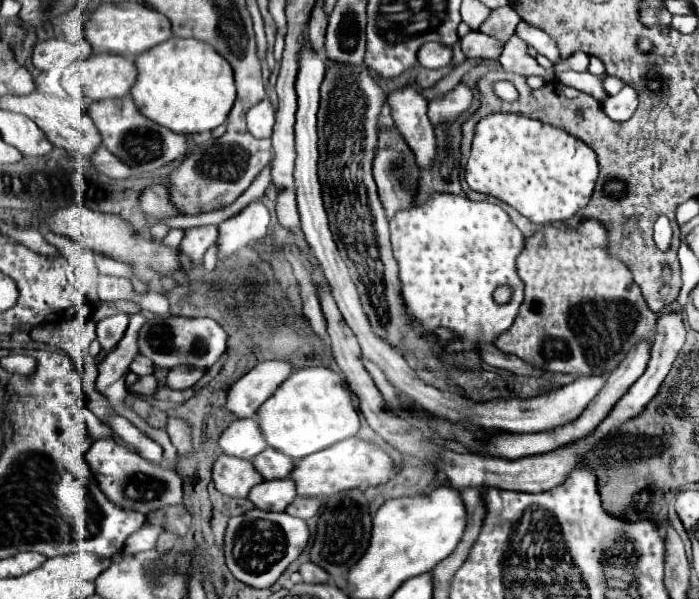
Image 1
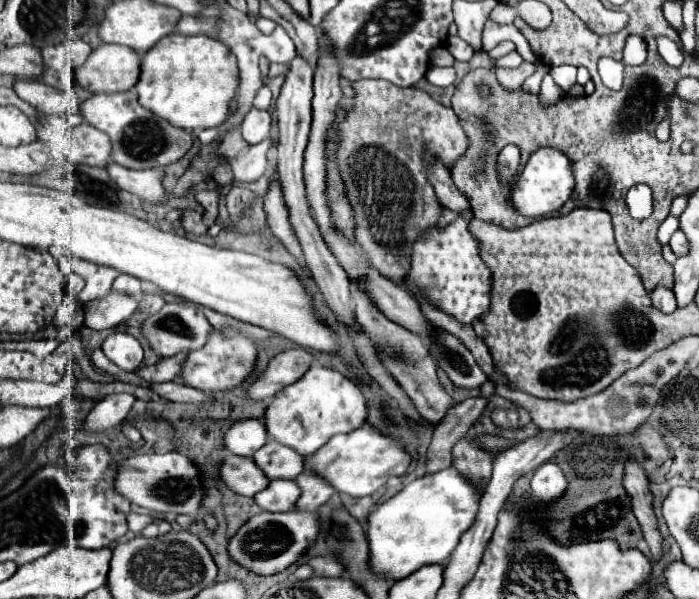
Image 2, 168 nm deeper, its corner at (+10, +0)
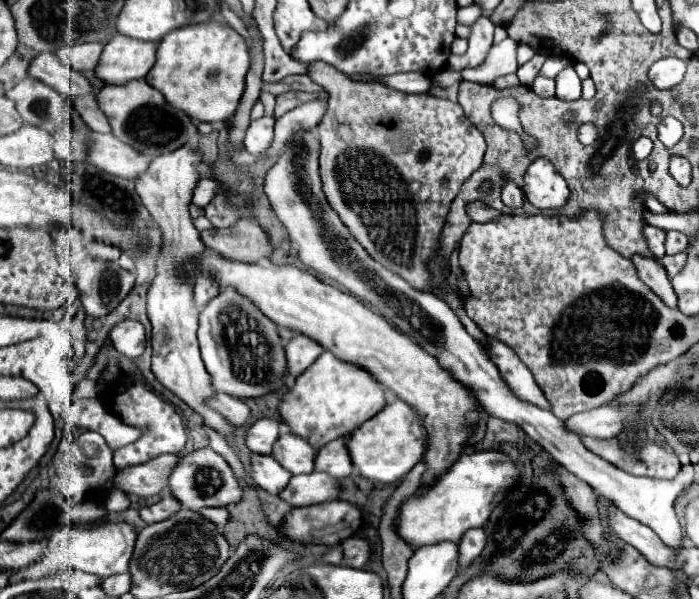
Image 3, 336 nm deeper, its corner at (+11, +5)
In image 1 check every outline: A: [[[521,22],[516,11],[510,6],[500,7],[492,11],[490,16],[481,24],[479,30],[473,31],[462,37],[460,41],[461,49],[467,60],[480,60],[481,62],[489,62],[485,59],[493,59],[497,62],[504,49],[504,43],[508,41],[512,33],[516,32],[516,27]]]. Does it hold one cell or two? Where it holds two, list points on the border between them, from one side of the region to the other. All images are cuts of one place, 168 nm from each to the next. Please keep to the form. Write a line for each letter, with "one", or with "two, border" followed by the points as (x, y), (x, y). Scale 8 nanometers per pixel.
A: two, border (479, 30), (488, 35), (494, 35), (503, 44)

